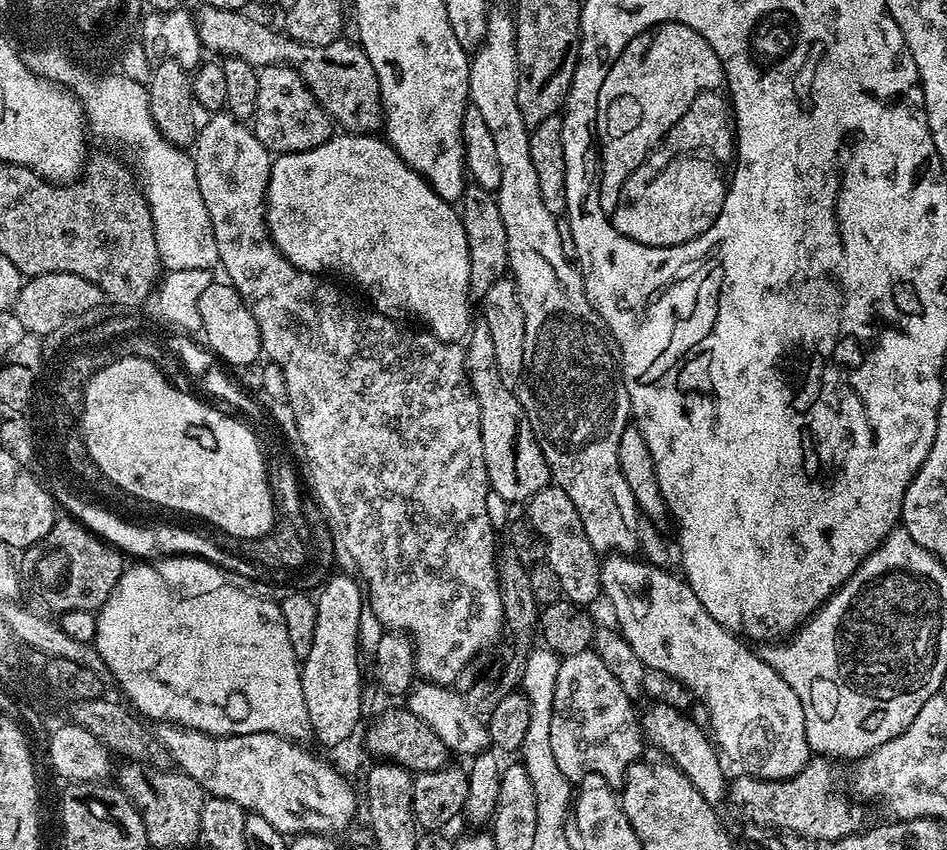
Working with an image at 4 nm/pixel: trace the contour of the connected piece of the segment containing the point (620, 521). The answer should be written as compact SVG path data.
M489 7L486 36L470 56L468 98L471 107L482 113L482 119L494 137L498 162L502 166L502 182L494 195L506 226L508 266L520 292L526 326L524 375L518 388L520 402L525 408L534 438L549 464L551 479L555 487L570 494L570 502L574 502L574 510L578 510L578 518L582 518L582 526L586 530L586 538L590 538L592 549L597 554L608 554L613 550L620 554L635 553L638 549L638 522L641 515L634 502L634 494L630 494L630 486L626 486L618 458L622 430L630 424L628 395L624 374L620 371L620 353L607 326L586 298L579 267L570 259L566 241L558 238L556 217L546 210L542 194L538 194L538 177L534 171L534 162L530 162L530 129L522 118L522 110L518 110L516 21L509 9L507 12L504 8Z

